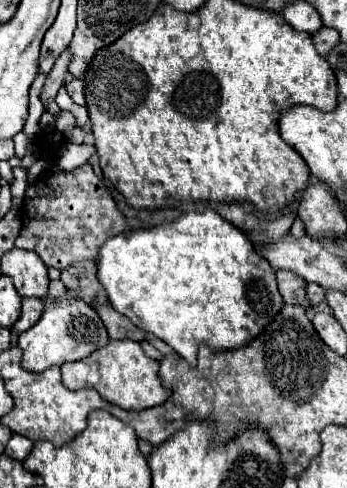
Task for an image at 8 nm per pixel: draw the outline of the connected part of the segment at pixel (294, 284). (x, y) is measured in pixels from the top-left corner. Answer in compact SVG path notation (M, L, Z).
M277 270L277 284L279 284L279 292L287 304L303 306L307 312L311 310L311 302L307 300L307 292L305 292L307 282L301 280L301 276L297 276L295 272L289 272L289 270Z

